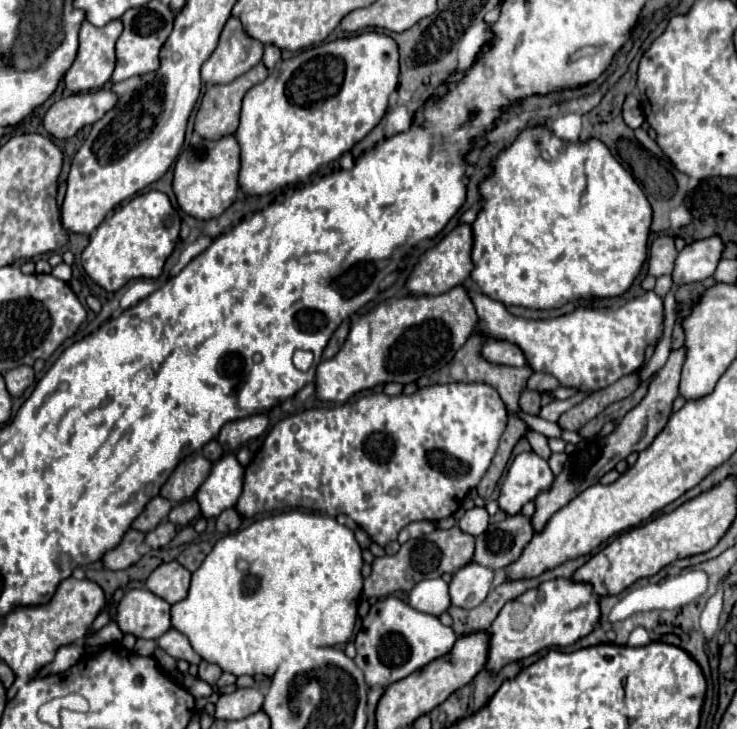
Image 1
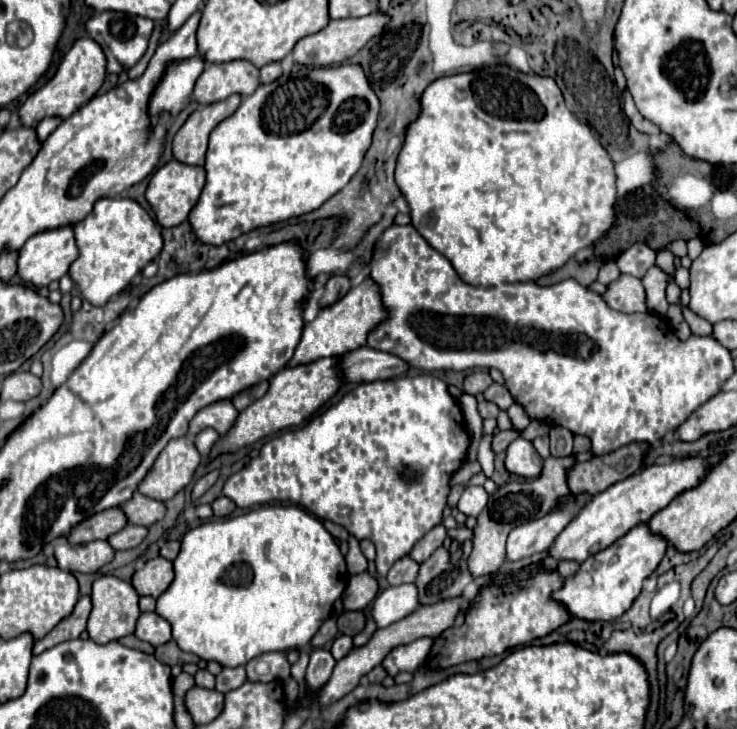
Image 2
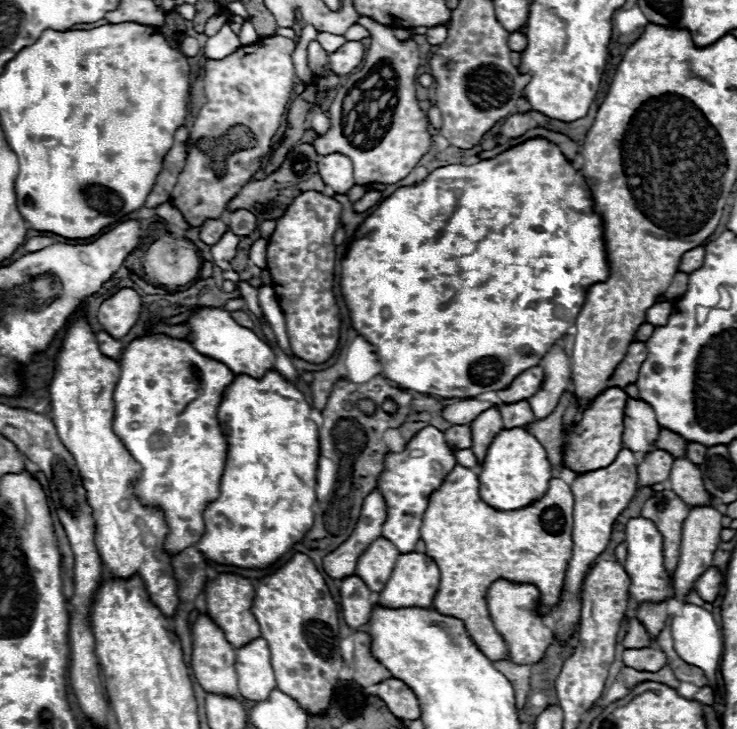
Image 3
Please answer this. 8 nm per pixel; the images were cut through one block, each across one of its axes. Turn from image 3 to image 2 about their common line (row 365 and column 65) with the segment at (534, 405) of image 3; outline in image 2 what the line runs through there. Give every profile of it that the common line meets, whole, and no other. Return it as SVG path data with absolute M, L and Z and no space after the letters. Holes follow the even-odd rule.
M68 540L54 542L54 556L62 570L94 574L114 558L116 550L104 542L94 540L88 544L68 544Z

